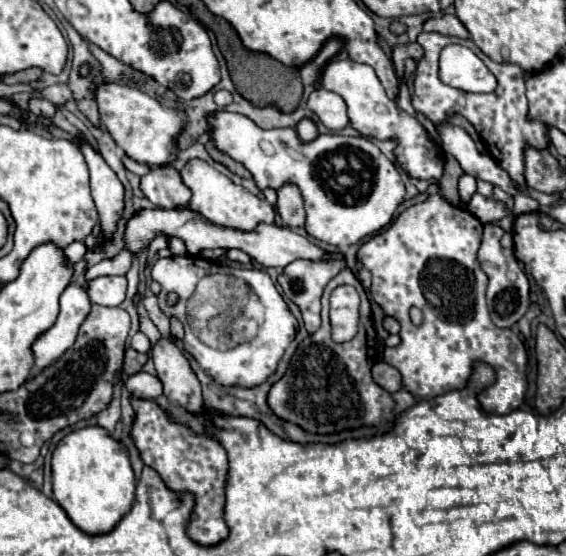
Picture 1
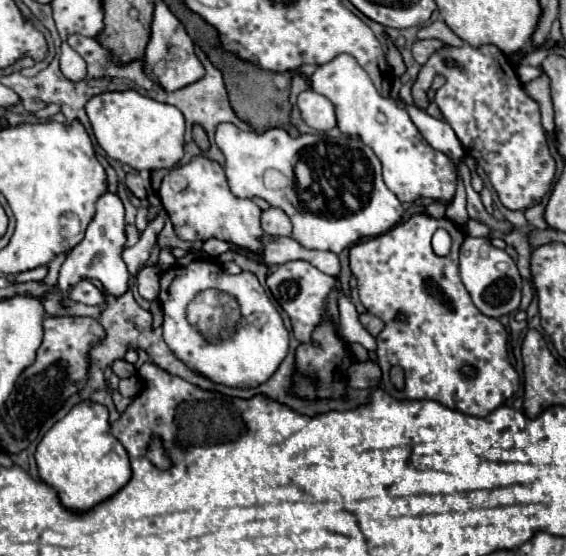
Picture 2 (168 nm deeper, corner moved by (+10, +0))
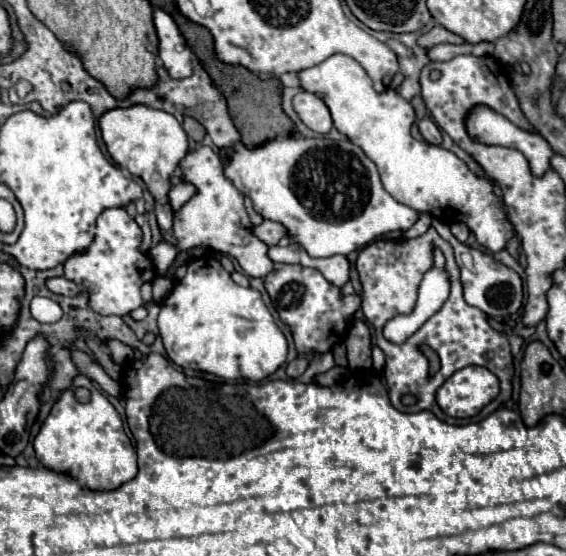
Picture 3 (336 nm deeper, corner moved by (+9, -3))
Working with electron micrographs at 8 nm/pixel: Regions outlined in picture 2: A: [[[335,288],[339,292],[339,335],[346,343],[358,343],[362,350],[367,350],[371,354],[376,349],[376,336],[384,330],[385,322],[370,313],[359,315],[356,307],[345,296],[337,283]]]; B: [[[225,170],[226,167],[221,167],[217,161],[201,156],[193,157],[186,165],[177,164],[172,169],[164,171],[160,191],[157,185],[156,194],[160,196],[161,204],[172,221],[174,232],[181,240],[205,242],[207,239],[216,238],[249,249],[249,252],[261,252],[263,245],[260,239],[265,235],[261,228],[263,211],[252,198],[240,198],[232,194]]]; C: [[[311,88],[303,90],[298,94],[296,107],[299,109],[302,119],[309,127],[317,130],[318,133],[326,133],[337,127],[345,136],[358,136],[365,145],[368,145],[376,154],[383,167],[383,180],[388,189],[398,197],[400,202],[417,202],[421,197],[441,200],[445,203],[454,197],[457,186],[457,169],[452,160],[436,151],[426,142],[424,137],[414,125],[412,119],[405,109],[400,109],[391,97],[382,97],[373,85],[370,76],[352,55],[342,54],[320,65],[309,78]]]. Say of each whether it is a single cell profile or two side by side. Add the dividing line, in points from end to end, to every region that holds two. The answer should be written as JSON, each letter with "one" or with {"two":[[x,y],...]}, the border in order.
{"A":{"two":[[359,315],[360,323],[375,338]]},"B":"one","C":{"two":[[311,88],[323,94],[333,105],[337,126]]}}

